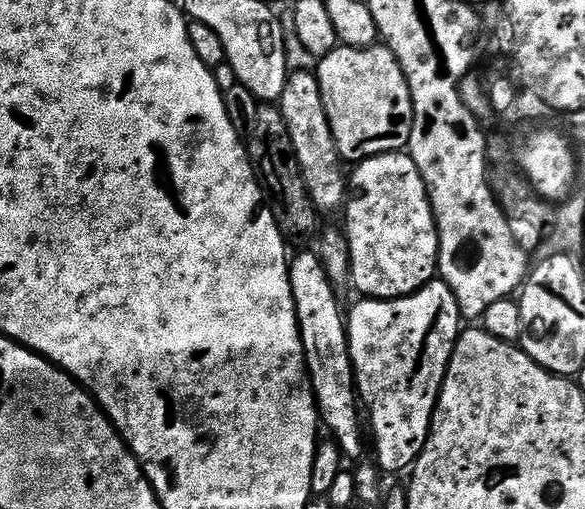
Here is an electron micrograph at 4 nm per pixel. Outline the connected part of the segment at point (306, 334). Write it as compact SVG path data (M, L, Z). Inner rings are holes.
M316 250L301 251L297 256L292 256L289 264L289 280L291 281L291 293L295 301L295 313L299 333L303 341L303 353L305 354L305 367L309 370L309 380L313 386L313 400L317 402L317 414L320 422L331 436L342 456L346 460L357 459L361 455L361 423L363 427L363 415L359 410L359 396L353 377L353 362L349 356L349 333L347 319L343 314L343 307L337 304L337 295L334 284L330 283L327 273L321 264L321 256Z

